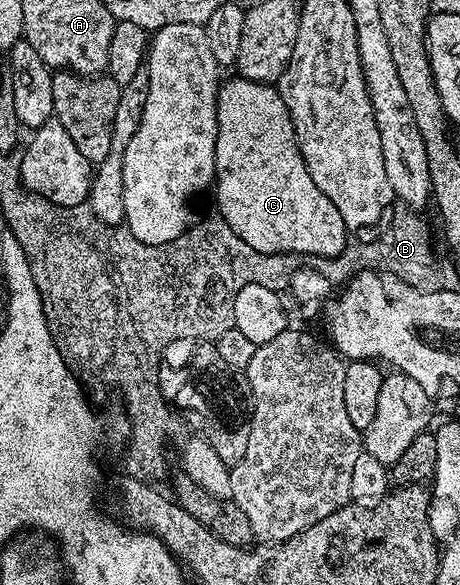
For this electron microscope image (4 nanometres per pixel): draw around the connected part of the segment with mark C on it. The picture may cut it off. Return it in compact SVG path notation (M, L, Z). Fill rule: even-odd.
M233 78L218 88L216 182L212 187L213 194L218 194L217 214L260 253L282 257L285 251L291 251L294 255L333 259L346 248L348 229L336 205L322 205L324 193L316 189L316 181L312 181L312 173L308 173L304 165L296 133L282 135L282 131L292 128L286 127L286 123L292 123L292 117L288 109L282 111L278 99L274 99L277 86ZM254 103L266 103L266 107L254 111ZM254 131L258 131L258 135L254 135Z

